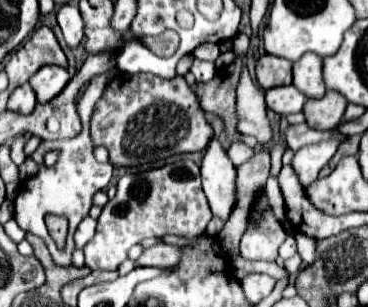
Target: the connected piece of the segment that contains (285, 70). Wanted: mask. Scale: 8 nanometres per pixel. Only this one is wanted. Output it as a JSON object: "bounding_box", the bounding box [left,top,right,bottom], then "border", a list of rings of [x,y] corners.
{"bounding_box":[255,54,291,90],"border":[[[263,54],[255,66],[257,82],[263,90],[291,84],[291,62],[271,54]]]}

